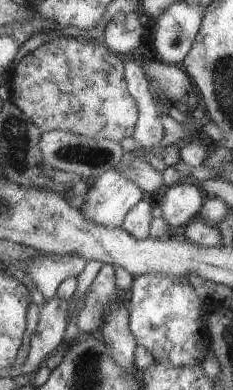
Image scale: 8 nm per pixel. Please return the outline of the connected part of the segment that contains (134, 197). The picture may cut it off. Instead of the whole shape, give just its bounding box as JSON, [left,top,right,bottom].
[80,170,144,228]

